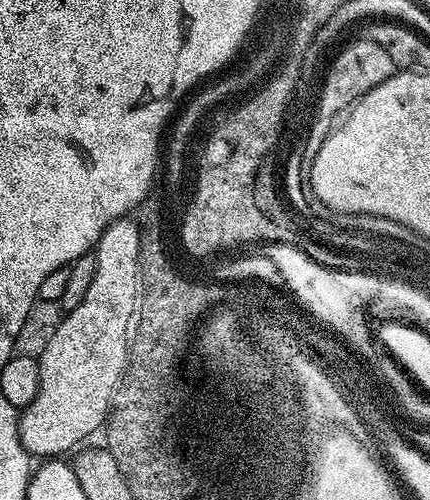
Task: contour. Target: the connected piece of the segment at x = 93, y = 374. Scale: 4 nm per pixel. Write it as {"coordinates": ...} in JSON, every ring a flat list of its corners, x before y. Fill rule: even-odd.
{"coordinates":[[131,217,113,221,105,229,93,251,97,261,93,285,81,305,62,316,38,357,37,397,19,415,20,443,31,457,62,456,62,451,78,448,87,441,82,439,98,432,107,421,111,399,126,367,129,332,141,299,140,234,139,223]]}

